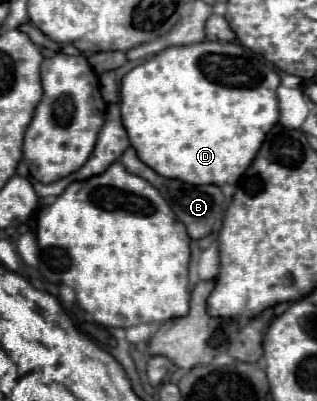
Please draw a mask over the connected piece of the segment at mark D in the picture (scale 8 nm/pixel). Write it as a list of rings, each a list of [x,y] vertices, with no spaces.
[[[199,42],[199,44],[189,44],[189,46],[165,48],[163,52],[153,56],[149,62],[133,68],[121,80],[121,118],[123,118],[123,126],[129,134],[131,146],[137,150],[139,158],[147,166],[151,166],[157,174],[163,174],[165,178],[179,178],[179,180],[189,182],[189,184],[217,184],[217,186],[235,184],[241,178],[241,174],[249,168],[249,164],[253,162],[255,154],[259,152],[261,144],[265,141],[267,134],[271,132],[271,128],[279,123],[277,88],[281,84],[281,78],[267,64],[269,62],[263,56],[251,54],[251,50],[247,50],[245,46],[233,44],[233,42]]]

